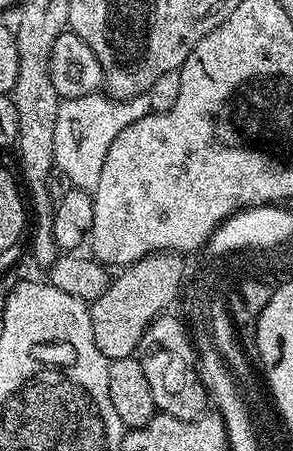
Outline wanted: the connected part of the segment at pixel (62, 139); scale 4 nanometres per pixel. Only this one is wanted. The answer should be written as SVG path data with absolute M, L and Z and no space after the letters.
M94 94L62 100L59 118L55 122L54 165L67 170L67 178L71 178L73 187L86 190L96 188L99 174L103 174L107 150L111 150L111 144L117 135L131 122L139 122L139 118L149 115L150 111L148 95L136 96L130 100L115 100L105 94Z

